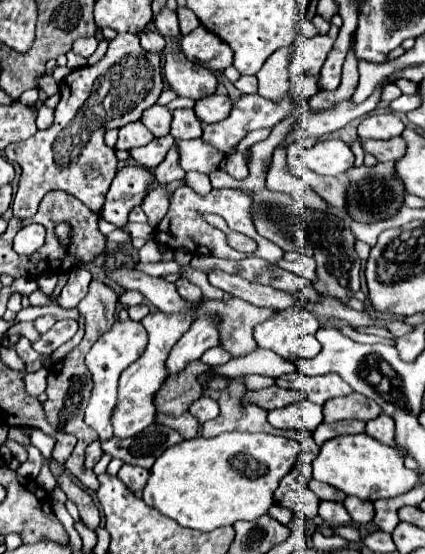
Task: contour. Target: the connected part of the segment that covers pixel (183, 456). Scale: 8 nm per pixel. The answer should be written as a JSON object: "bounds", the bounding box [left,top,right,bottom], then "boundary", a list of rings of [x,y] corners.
{"bounds":[143,433,301,533],"boundary":[[[223,433],[213,439],[181,441],[155,459],[143,489],[143,501],[181,527],[207,533],[239,519],[251,521],[267,513],[279,479],[295,467],[299,453],[301,445],[297,441],[267,433]]]}

